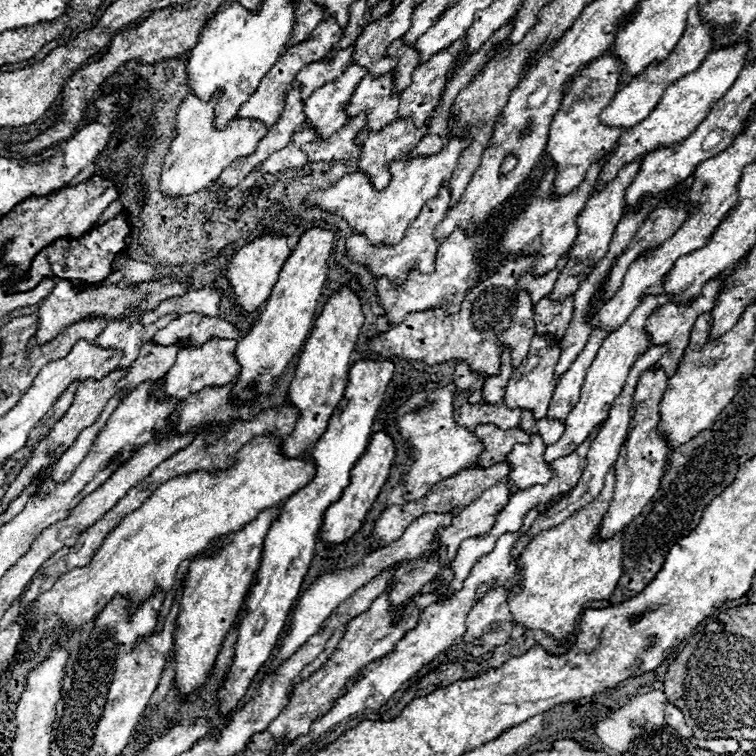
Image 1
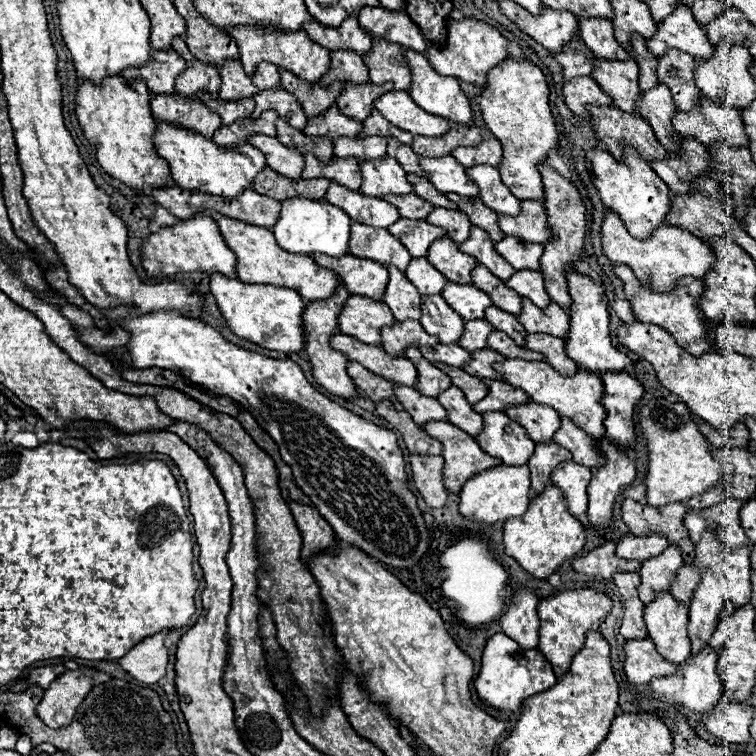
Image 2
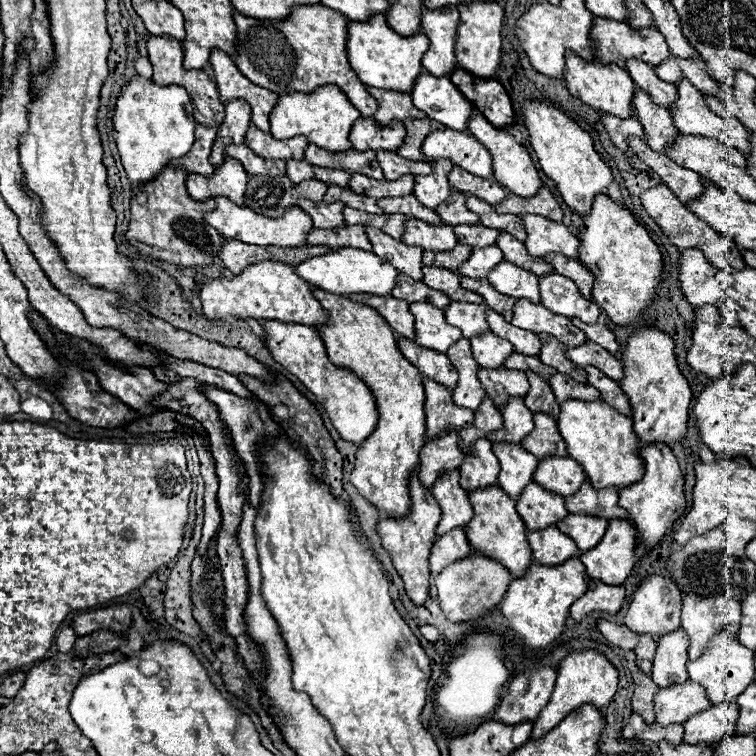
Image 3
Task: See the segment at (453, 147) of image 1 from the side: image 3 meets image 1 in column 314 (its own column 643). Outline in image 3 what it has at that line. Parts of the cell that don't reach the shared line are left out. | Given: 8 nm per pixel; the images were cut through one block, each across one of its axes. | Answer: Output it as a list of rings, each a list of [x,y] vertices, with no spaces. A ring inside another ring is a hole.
[[[660,184],[656,188],[644,190],[640,194],[642,206],[646,208],[646,212],[654,218],[654,222],[662,228],[662,232],[672,240],[674,246],[678,246],[680,250],[684,248],[698,248],[704,252],[706,260],[714,266],[714,268],[732,268],[732,270],[740,270],[744,268],[744,260],[740,256],[738,246],[732,242],[732,238],[720,238],[720,234],[716,234],[706,222],[702,222],[700,218],[696,218],[696,214],[692,214],[678,198],[676,194],[666,186]]]

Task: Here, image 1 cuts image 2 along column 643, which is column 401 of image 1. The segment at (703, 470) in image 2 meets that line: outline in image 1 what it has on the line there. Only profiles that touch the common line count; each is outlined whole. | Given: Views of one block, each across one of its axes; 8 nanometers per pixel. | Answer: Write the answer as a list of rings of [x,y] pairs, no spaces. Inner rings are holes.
[[[444,386],[436,390],[426,390],[410,396],[396,412],[396,426],[402,438],[410,442],[412,448],[418,450],[418,456],[414,456],[414,462],[408,466],[408,474],[404,476],[406,482],[406,494],[404,500],[412,502],[422,498],[436,482],[446,480],[454,474],[458,474],[462,468],[468,468],[482,452],[484,444],[480,438],[474,436],[468,428],[456,424],[454,420],[454,394],[456,386]]]

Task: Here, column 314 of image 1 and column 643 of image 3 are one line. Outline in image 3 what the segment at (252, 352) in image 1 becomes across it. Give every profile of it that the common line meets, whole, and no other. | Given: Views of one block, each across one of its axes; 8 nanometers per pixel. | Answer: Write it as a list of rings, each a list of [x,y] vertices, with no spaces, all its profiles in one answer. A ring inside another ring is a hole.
[[[596,194],[592,208],[582,216],[578,238],[578,262],[584,264],[594,276],[592,298],[596,304],[614,324],[640,324],[644,320],[644,308],[654,300],[660,282],[658,276],[662,274],[662,254],[648,232],[624,206],[616,204],[606,194]]]

